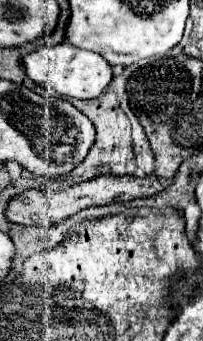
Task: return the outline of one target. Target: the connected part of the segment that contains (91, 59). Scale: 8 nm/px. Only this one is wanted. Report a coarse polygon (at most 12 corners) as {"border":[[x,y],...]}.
{"border":[[67,42],[23,58],[27,76],[59,94],[99,98],[113,80],[95,52]]}

